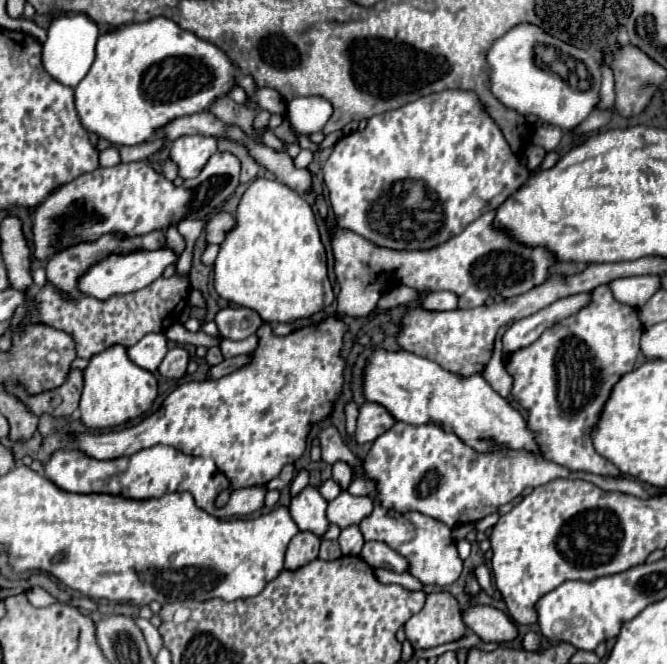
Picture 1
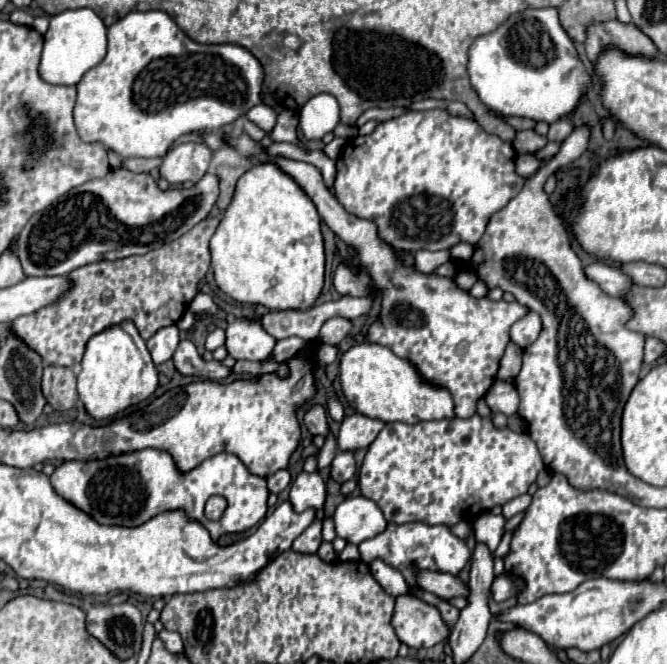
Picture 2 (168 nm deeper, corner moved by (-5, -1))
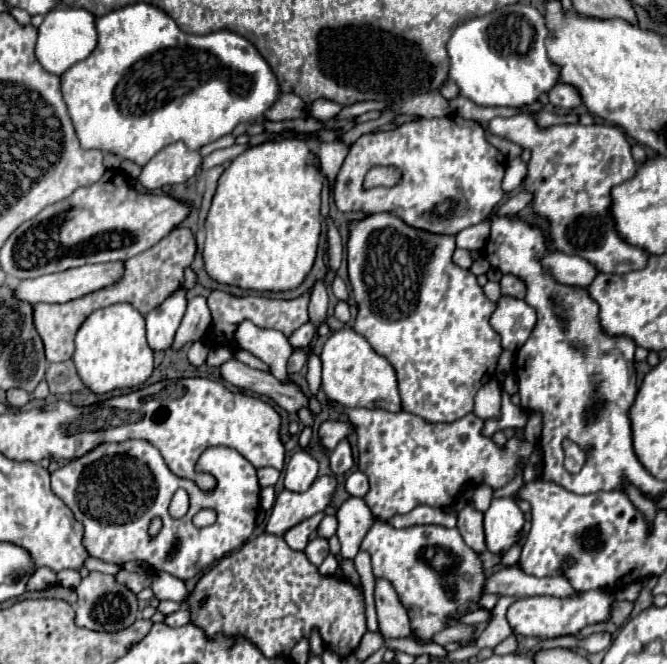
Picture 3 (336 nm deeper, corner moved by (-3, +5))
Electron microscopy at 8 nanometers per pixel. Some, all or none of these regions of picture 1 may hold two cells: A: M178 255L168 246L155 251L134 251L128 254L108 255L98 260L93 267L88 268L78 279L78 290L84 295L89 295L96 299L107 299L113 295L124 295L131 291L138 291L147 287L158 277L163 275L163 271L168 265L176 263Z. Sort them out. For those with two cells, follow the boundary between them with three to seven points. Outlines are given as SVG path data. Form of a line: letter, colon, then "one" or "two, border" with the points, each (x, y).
A: one

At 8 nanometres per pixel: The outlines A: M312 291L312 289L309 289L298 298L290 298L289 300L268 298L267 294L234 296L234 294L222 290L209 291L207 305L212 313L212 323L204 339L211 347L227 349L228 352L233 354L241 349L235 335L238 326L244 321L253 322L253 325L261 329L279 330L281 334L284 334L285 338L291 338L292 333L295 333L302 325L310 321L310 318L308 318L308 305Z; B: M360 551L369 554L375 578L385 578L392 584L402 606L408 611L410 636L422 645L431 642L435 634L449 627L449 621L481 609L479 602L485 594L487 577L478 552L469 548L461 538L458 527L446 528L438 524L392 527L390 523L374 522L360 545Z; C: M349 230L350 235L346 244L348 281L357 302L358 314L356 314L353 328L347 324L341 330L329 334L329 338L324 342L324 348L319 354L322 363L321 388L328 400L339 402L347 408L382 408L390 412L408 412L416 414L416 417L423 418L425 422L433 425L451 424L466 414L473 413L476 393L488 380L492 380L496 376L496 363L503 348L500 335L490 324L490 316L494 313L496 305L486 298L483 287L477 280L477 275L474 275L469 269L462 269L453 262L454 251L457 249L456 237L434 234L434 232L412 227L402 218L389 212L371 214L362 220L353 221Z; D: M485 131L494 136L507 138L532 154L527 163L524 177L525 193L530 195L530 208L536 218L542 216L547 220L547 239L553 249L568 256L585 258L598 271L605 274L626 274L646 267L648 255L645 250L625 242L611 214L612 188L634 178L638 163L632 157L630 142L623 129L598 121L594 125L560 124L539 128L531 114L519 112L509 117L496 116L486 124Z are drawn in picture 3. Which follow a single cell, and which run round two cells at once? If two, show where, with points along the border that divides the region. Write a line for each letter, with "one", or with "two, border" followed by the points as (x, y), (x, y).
A: one
B: one
C: two, border (352, 328), (390, 364), (395, 374), (401, 410)
D: one

